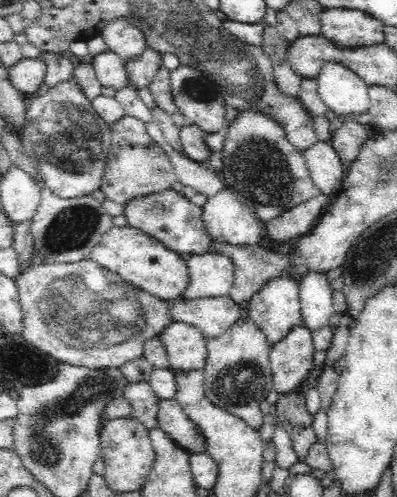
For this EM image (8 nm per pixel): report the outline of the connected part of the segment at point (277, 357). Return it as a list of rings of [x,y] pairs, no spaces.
[[[301,323],[270,348],[273,388],[280,395],[296,391],[313,365],[312,332]]]

